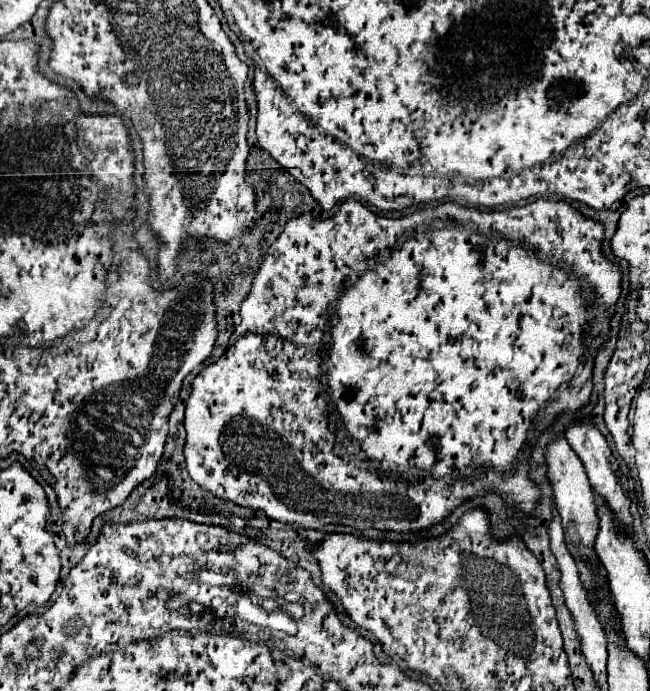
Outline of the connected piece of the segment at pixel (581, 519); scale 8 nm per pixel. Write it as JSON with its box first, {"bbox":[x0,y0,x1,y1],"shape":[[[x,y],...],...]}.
{"bbox":[545,436,599,588],"shape":[[[559,436],[559,438],[555,438],[553,442],[547,444],[545,464],[547,464],[547,478],[549,478],[553,494],[555,494],[555,504],[557,504],[557,510],[561,514],[567,548],[571,550],[571,554],[577,560],[579,578],[581,578],[583,586],[587,588],[587,584],[591,584],[593,576],[591,576],[591,570],[587,568],[585,560],[587,558],[591,560],[591,556],[595,556],[593,544],[595,544],[597,524],[599,524],[599,518],[595,516],[595,494],[591,492],[587,472],[583,472],[583,462],[579,460],[579,456],[575,456],[575,452],[571,452],[571,446],[567,444],[565,436]]]}

